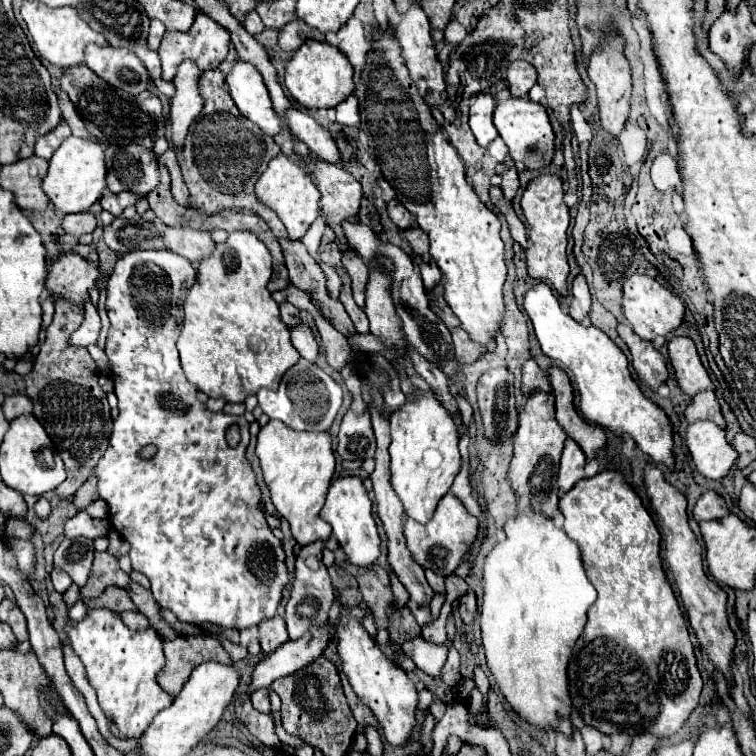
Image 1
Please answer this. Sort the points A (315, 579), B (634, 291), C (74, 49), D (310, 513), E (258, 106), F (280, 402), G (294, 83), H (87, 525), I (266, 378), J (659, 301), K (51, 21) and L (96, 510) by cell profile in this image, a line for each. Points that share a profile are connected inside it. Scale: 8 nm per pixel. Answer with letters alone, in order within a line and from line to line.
A
B J
C K
D
E
F
G
H
I
L

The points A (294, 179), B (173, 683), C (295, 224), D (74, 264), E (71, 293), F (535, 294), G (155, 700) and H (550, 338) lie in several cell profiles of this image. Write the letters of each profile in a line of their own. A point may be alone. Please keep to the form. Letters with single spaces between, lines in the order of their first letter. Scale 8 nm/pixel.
A C
B
D E
F H
G

